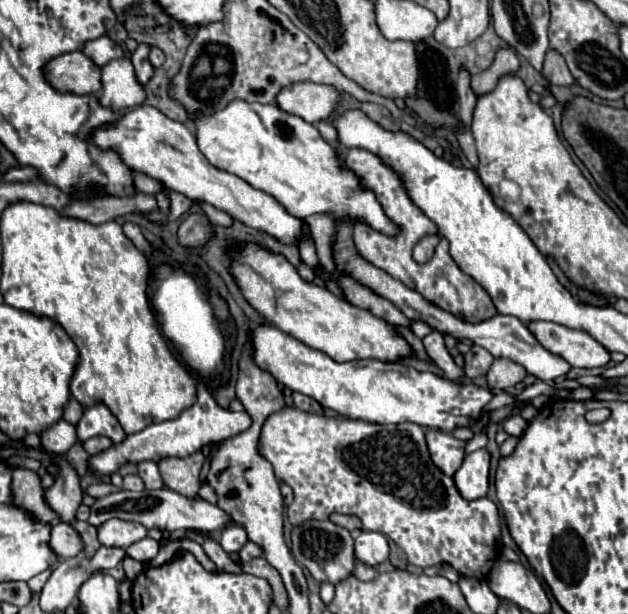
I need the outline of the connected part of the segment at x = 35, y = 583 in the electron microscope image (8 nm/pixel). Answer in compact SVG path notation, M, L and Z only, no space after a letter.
M50 569L48 571L42 571L42 573L38 573L36 577L32 577L30 581L28 581L28 587L30 587L30 591L32 593L40 593L42 591L42 587L44 587L44 583L48 581L48 577L50 577Z

